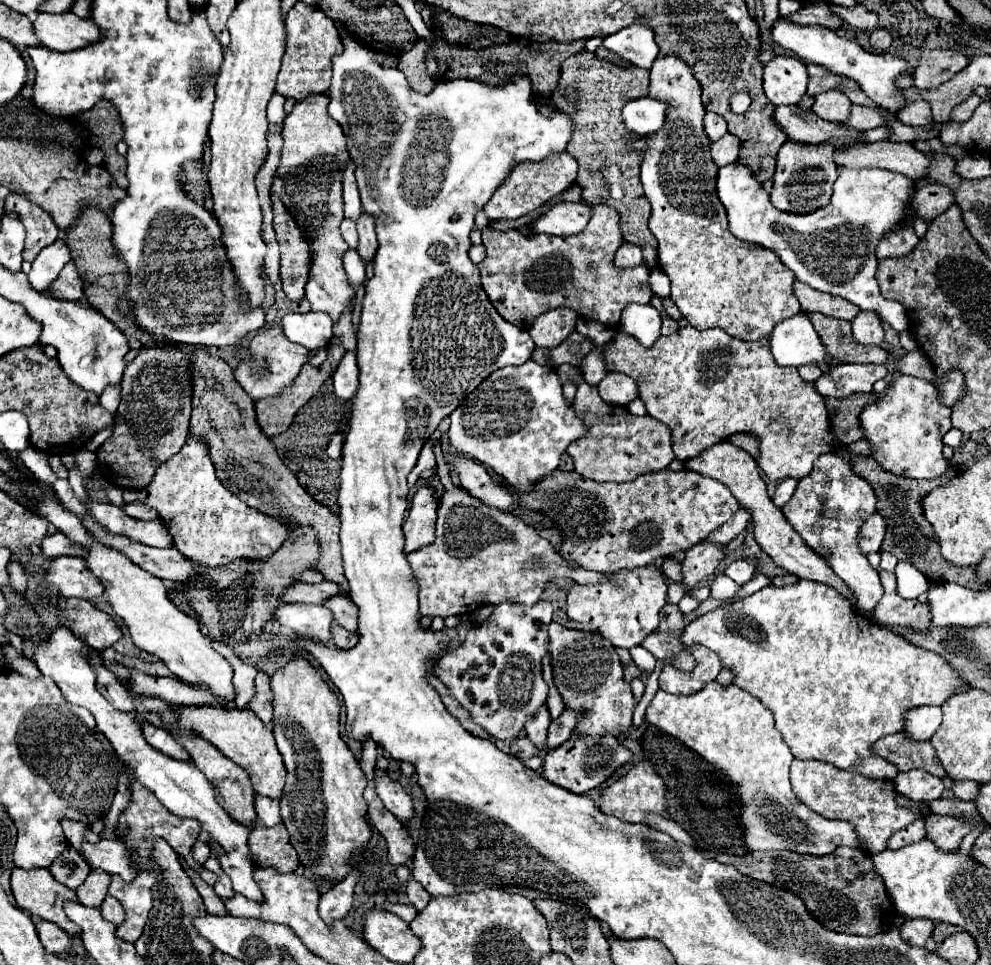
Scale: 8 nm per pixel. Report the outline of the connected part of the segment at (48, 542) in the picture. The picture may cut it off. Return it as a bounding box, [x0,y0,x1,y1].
[42,532,88,558]

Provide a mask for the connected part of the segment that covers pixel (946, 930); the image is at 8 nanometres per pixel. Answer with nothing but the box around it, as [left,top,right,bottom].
[932,922,962,944]

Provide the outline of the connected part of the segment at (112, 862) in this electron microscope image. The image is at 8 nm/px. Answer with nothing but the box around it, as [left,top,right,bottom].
[82,840,140,882]

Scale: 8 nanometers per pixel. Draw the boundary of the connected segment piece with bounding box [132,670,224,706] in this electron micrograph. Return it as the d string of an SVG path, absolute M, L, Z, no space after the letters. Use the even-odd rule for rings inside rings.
M138 670L132 672L132 692L134 694L152 694L158 698L164 698L170 704L180 704L180 706L212 706L224 702L222 698L216 698L208 686L200 684L188 684L180 682L180 678L158 678L158 676L148 676Z

